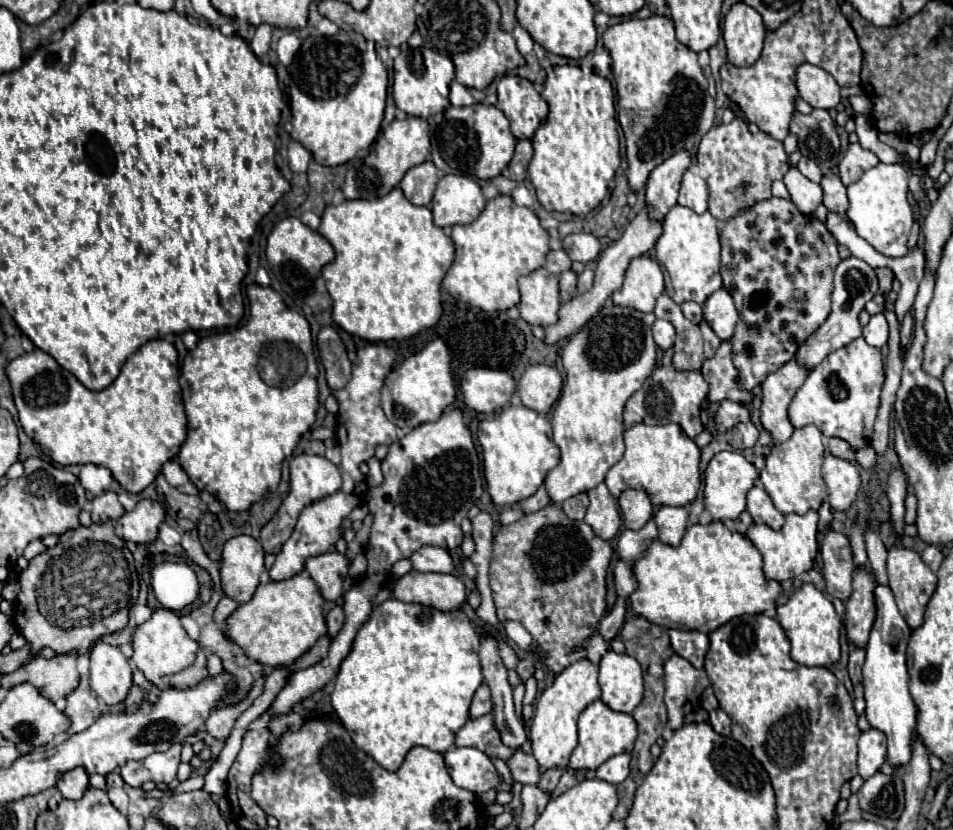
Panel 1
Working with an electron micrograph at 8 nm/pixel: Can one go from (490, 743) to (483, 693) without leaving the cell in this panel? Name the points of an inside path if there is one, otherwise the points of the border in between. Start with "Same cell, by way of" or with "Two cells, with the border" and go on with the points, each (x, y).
Two cells, with the border (469, 720), (474, 720), (478, 717), (483, 717), (484, 715), (487, 715), (488, 713), (492, 712)

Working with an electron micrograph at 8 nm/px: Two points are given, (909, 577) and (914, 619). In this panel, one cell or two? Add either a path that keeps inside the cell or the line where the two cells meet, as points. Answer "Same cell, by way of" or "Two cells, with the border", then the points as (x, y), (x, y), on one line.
Same cell, by way of (914, 593), (914, 602)

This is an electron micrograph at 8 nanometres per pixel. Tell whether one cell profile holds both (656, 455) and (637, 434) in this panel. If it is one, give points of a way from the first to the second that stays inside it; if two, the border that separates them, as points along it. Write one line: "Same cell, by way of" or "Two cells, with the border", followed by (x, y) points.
Same cell, by way of (655, 458)

